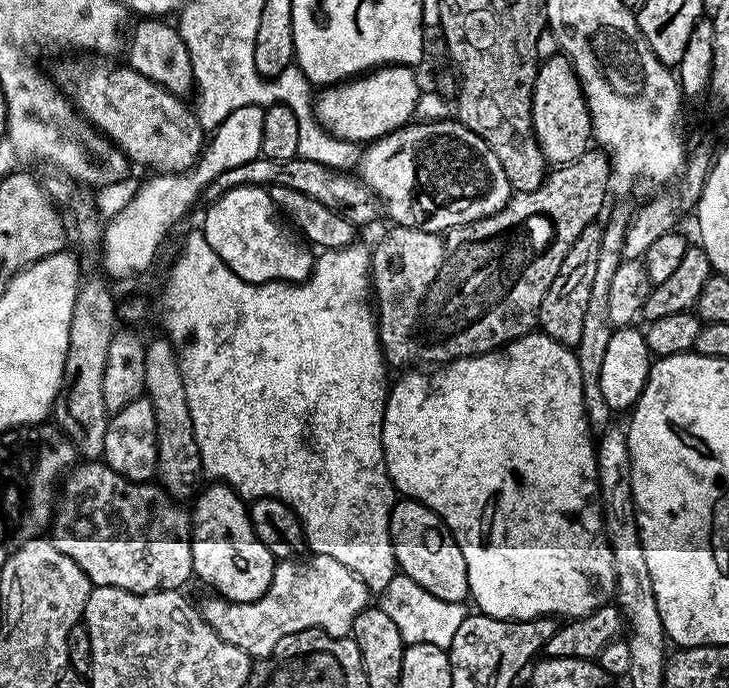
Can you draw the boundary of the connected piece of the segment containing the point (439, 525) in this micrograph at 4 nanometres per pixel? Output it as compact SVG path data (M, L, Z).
M400 498L393 503L388 529L396 567L403 575L422 586L422 590L434 594L434 598L442 598L442 602L464 604L469 599L466 558L462 558L458 542L438 514L416 500Z

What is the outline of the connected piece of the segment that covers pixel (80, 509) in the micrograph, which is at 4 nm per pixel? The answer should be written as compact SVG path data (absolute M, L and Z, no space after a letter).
M83 461L75 465L65 477L62 487L58 492L58 503L54 513L54 519L50 529L50 539L62 554L74 559L78 566L86 574L93 587L126 589L127 592L144 595L148 592L175 591L185 587L184 584L193 577L193 554L192 554L192 522L189 511L180 505L158 484L152 482L135 483L132 480L122 478L114 470L110 470L108 464L103 461Z

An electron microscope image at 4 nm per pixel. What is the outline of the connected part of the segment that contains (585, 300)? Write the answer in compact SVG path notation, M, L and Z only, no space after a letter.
M599 223L587 224L578 234L574 246L570 246L570 254L562 262L554 282L550 282L550 290L546 290L546 298L542 298L540 307L539 331L554 338L554 342L575 346L582 338L582 326L586 322L586 306L590 306L590 294L594 286L594 273L598 270L598 254L602 254L603 227Z

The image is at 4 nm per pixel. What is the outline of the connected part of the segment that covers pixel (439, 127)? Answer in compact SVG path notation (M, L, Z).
M455 118L409 122L403 128L393 130L369 143L359 153L359 168L359 179L375 194L382 205L383 215L388 215L393 225L417 228L423 232L443 234L464 224L484 222L487 216L488 219L494 218L499 212L505 211L514 196L506 170L502 170L502 162L498 162L498 154L494 154L494 150L490 150L490 146L486 146L486 142L474 134L474 130Z

